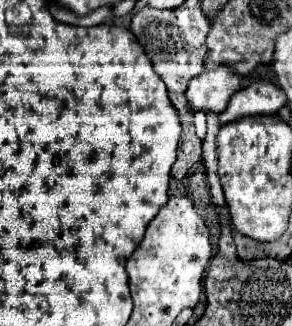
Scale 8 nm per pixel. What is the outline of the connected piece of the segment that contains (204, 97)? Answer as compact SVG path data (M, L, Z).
M219 64L213 70L205 70L195 76L187 88L187 100L191 110L203 112L223 112L229 104L229 98L243 86L243 76L235 74L231 66Z

